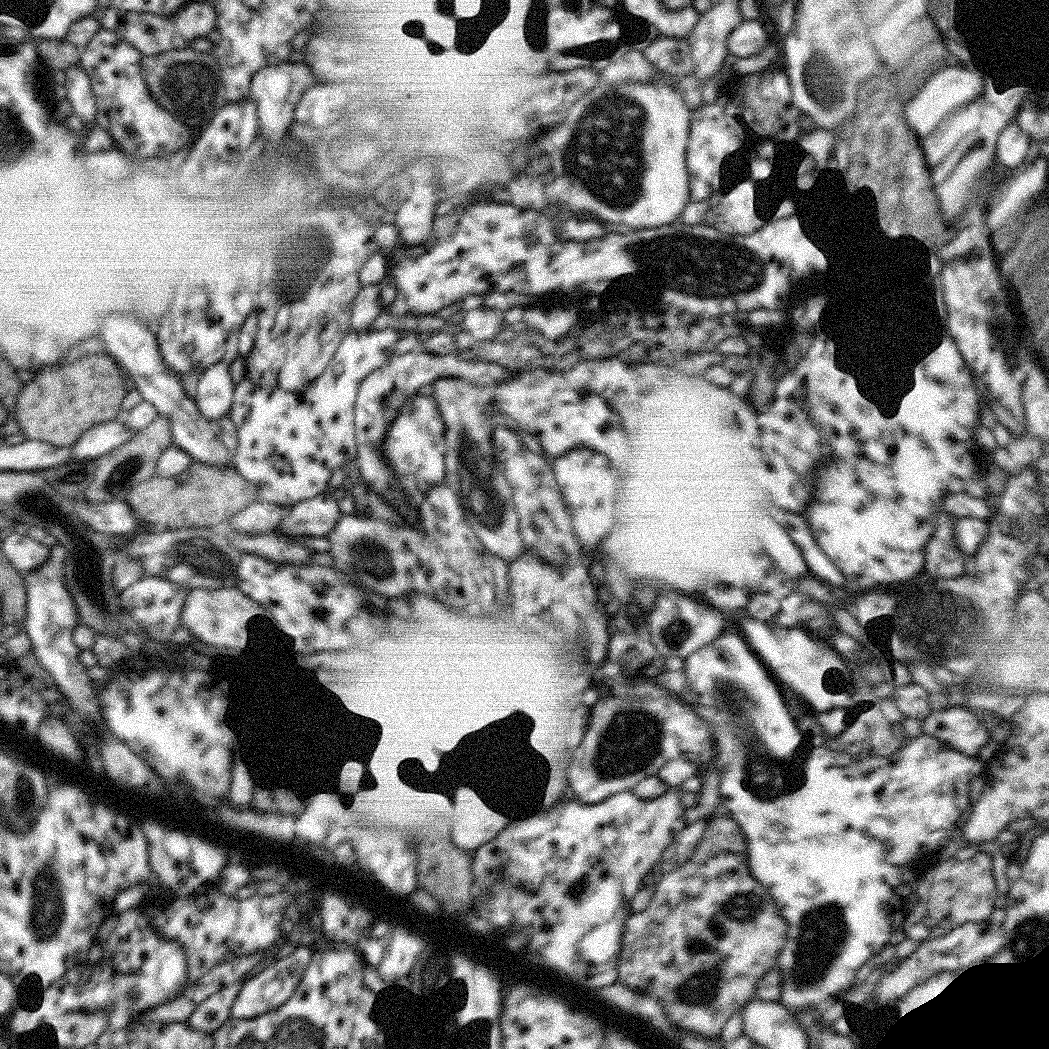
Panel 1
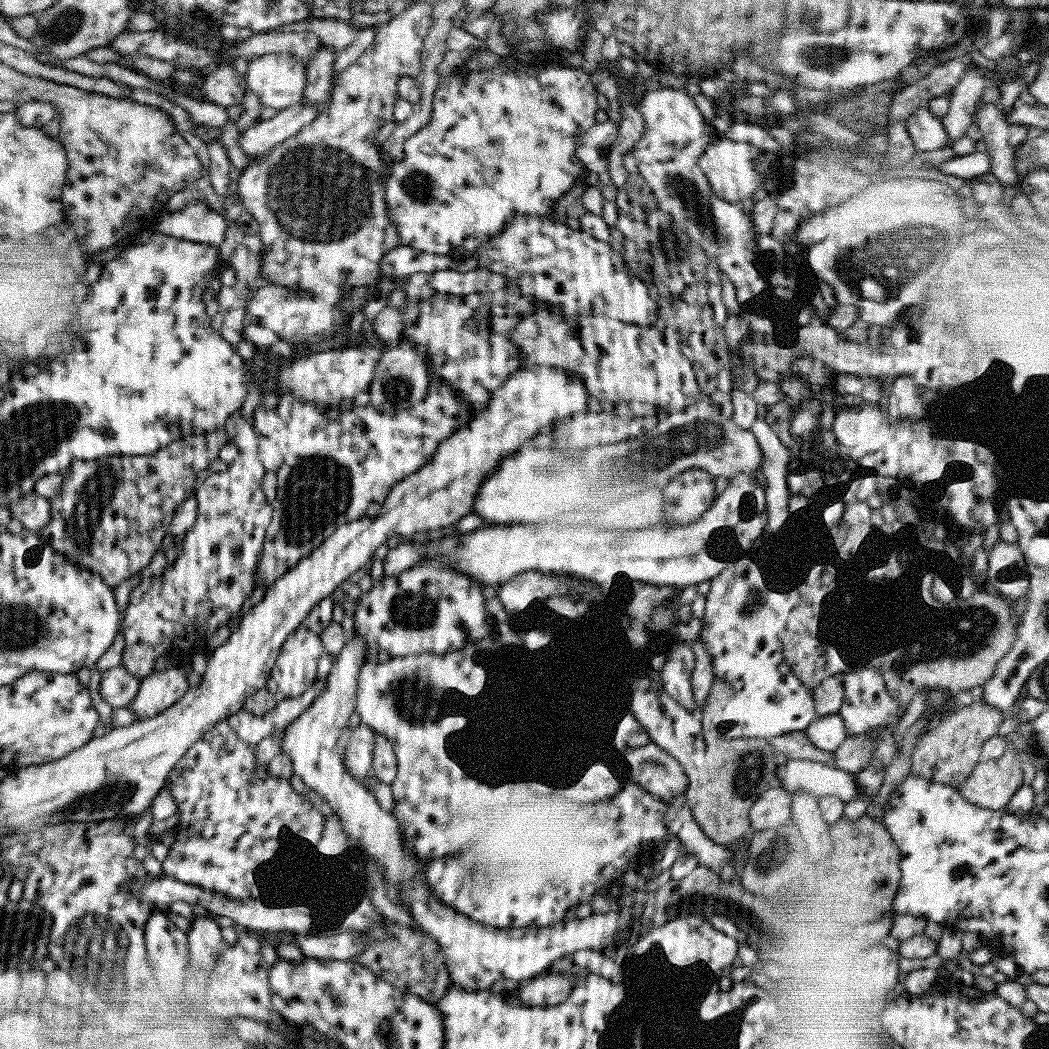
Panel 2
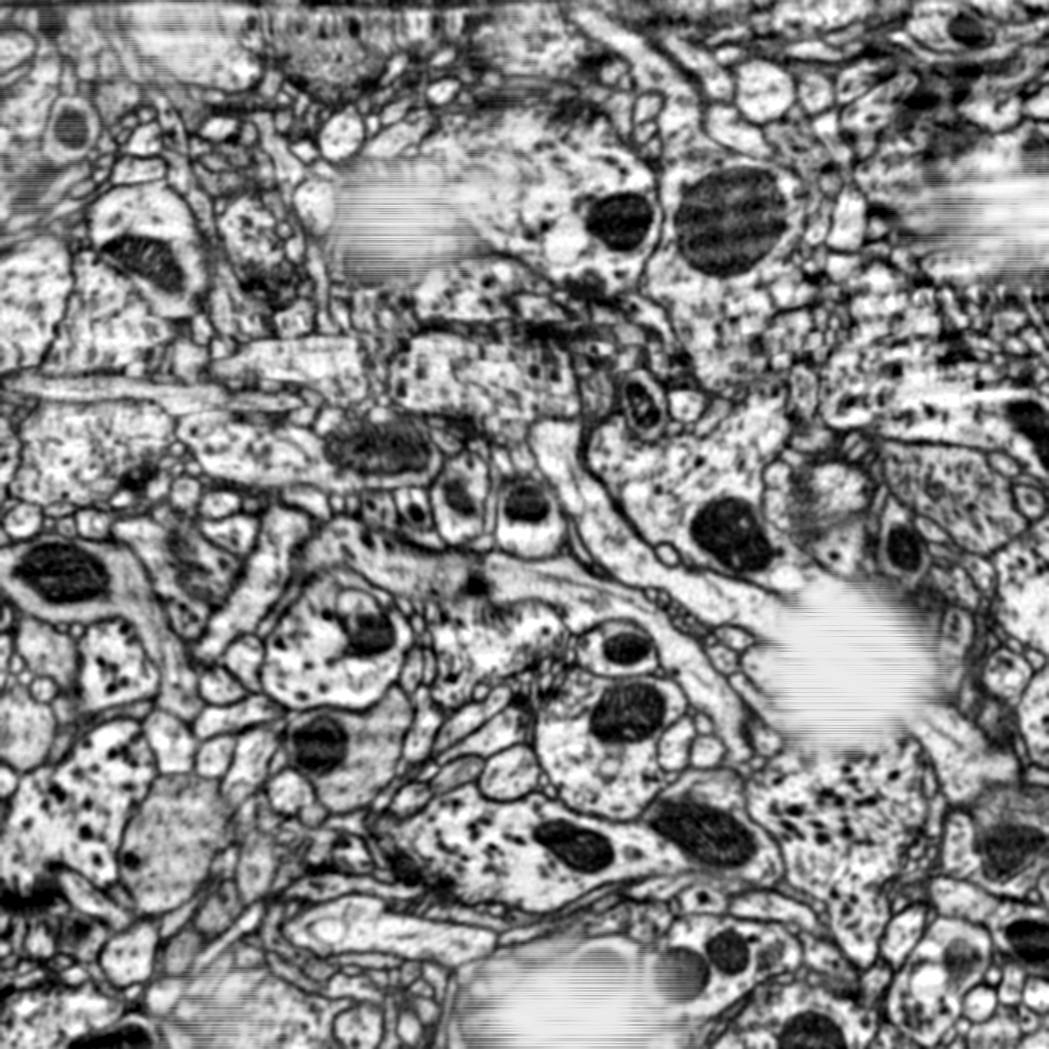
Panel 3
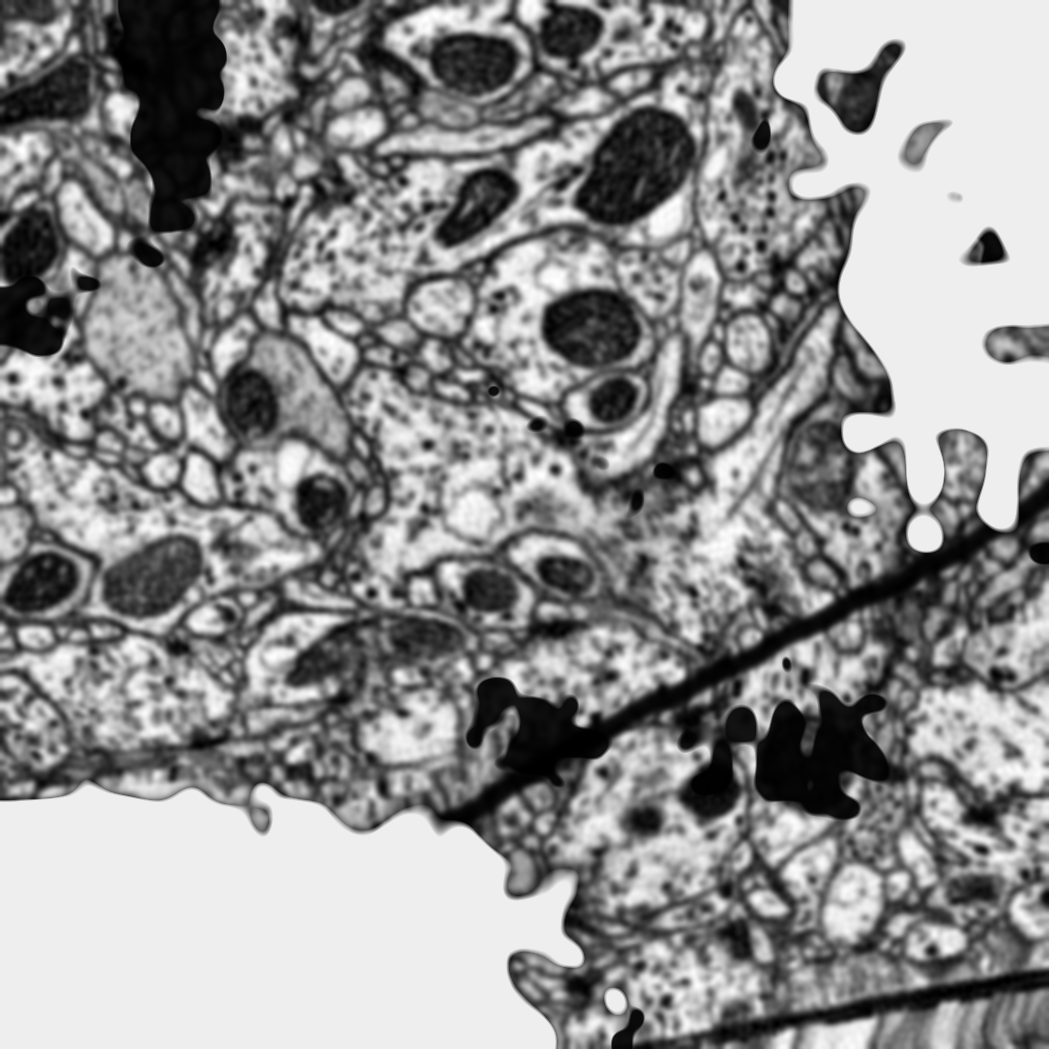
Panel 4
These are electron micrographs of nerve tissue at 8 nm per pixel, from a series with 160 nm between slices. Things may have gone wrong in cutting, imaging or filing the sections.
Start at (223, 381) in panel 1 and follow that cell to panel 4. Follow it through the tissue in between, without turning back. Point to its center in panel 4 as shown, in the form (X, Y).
(160, 470)

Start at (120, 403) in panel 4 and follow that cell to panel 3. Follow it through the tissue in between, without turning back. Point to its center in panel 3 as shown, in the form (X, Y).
(259, 708)

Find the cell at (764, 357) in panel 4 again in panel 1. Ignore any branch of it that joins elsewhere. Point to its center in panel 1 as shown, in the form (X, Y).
(479, 819)

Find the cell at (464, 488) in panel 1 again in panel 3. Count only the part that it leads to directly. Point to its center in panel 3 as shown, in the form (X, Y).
(231, 449)

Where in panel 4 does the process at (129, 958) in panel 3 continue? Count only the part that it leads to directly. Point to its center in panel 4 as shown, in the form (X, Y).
(79, 214)

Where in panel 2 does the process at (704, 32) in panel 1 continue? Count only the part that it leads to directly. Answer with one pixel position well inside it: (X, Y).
(970, 86)

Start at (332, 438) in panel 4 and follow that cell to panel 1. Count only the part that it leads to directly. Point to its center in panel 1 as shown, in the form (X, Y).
(197, 496)

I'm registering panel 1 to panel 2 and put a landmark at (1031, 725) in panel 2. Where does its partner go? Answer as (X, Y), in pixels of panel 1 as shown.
(160, 132)

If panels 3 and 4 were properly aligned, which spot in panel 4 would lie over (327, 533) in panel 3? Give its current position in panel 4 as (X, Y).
(319, 578)

